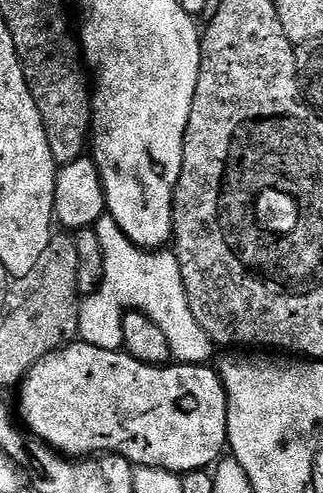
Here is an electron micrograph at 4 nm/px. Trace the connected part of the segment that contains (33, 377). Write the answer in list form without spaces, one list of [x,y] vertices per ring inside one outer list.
[[[76,341],[59,347],[53,353],[41,357],[37,365],[27,372],[21,386],[18,388],[17,411],[25,424],[26,430],[35,438],[58,451],[59,454],[68,457],[94,457],[96,455],[120,455],[125,457],[135,467],[156,467],[159,471],[199,471],[202,467],[214,468],[224,458],[227,446],[227,394],[223,378],[218,370],[211,365],[197,363],[179,363],[165,367],[154,367],[137,361],[123,349],[110,351],[109,349],[97,349],[97,345],[89,345],[82,341]]]

